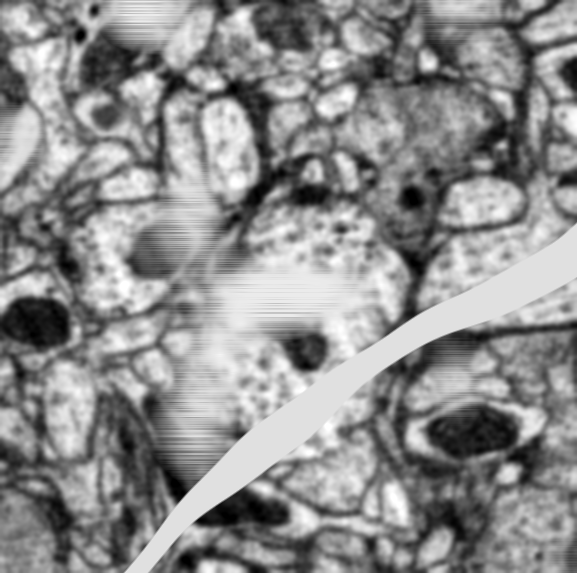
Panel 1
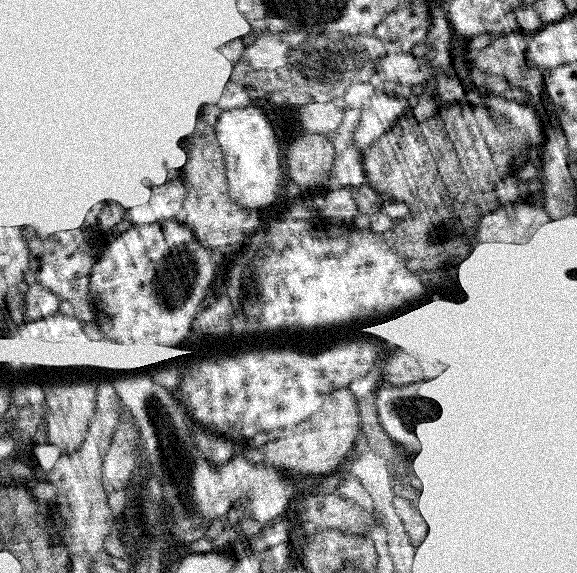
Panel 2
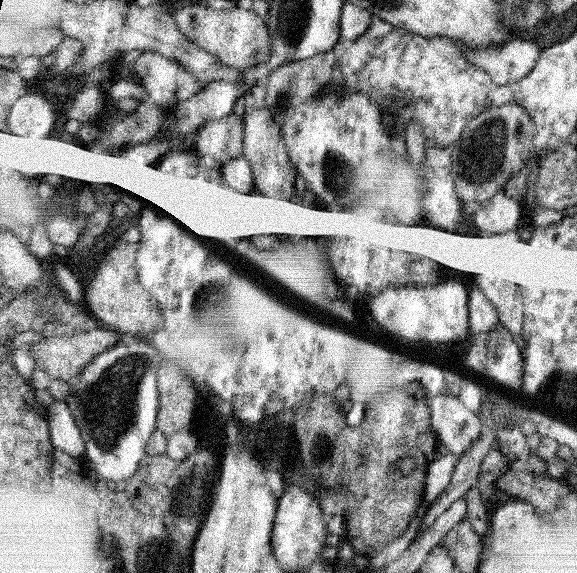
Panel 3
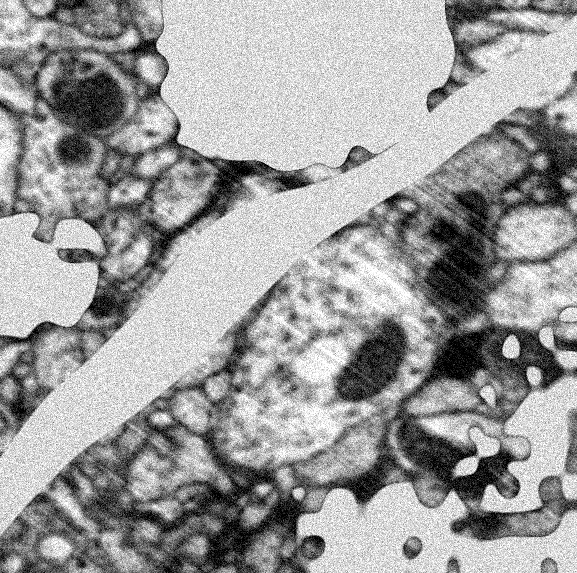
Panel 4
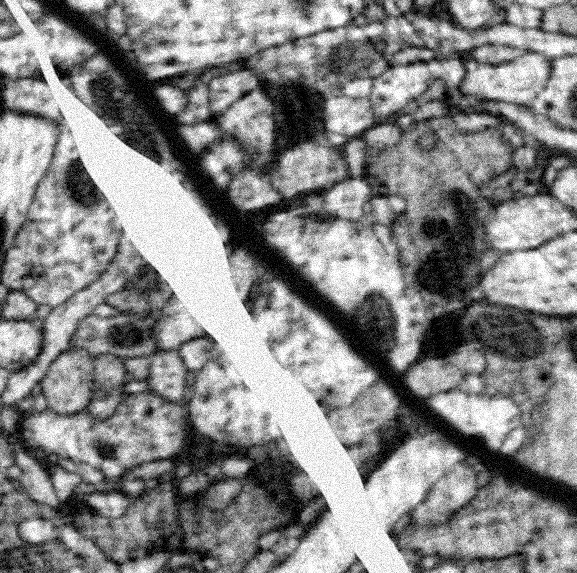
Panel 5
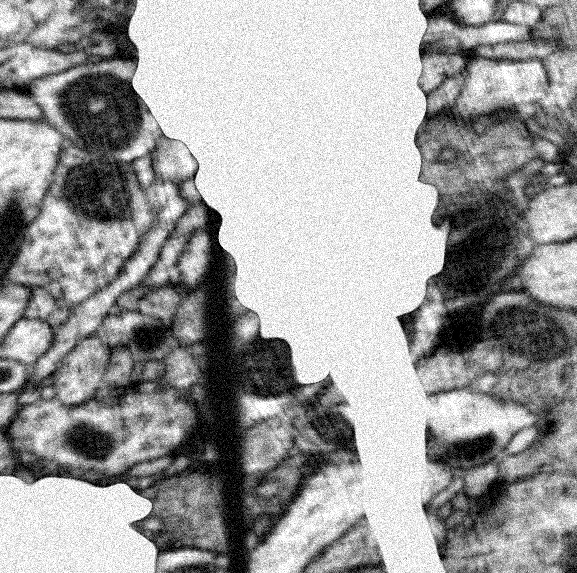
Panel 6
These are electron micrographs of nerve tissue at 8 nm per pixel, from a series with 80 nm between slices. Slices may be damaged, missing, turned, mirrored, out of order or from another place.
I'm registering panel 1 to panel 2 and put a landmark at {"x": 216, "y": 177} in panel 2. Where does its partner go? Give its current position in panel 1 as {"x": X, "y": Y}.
{"x": 200, "y": 166}

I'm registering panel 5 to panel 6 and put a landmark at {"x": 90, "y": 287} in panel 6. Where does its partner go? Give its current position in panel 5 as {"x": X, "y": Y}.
{"x": 71, "y": 292}

